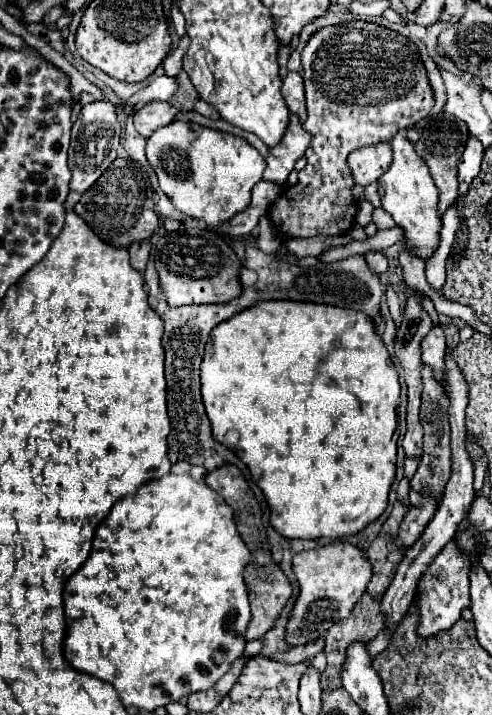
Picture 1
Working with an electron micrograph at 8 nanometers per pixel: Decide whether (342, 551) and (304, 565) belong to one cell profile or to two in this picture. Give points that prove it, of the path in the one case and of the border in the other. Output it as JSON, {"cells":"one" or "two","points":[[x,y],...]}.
{"cells":"one","points":[[324,562]]}

